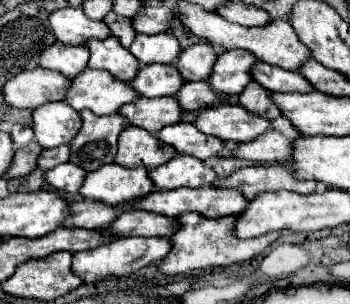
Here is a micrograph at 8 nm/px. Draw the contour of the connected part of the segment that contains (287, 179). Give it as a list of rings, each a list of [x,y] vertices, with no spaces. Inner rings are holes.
[[[248,165],[234,173],[230,173],[226,179],[214,183],[214,187],[220,189],[238,189],[248,201],[258,191],[278,191],[288,189],[294,193],[308,195],[316,191],[316,181],[300,181],[296,179],[288,167],[284,165]]]

